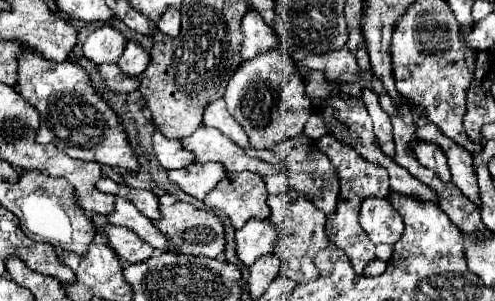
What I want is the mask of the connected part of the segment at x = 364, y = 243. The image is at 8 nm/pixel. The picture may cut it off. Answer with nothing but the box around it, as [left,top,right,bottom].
[316,134,390,274]

